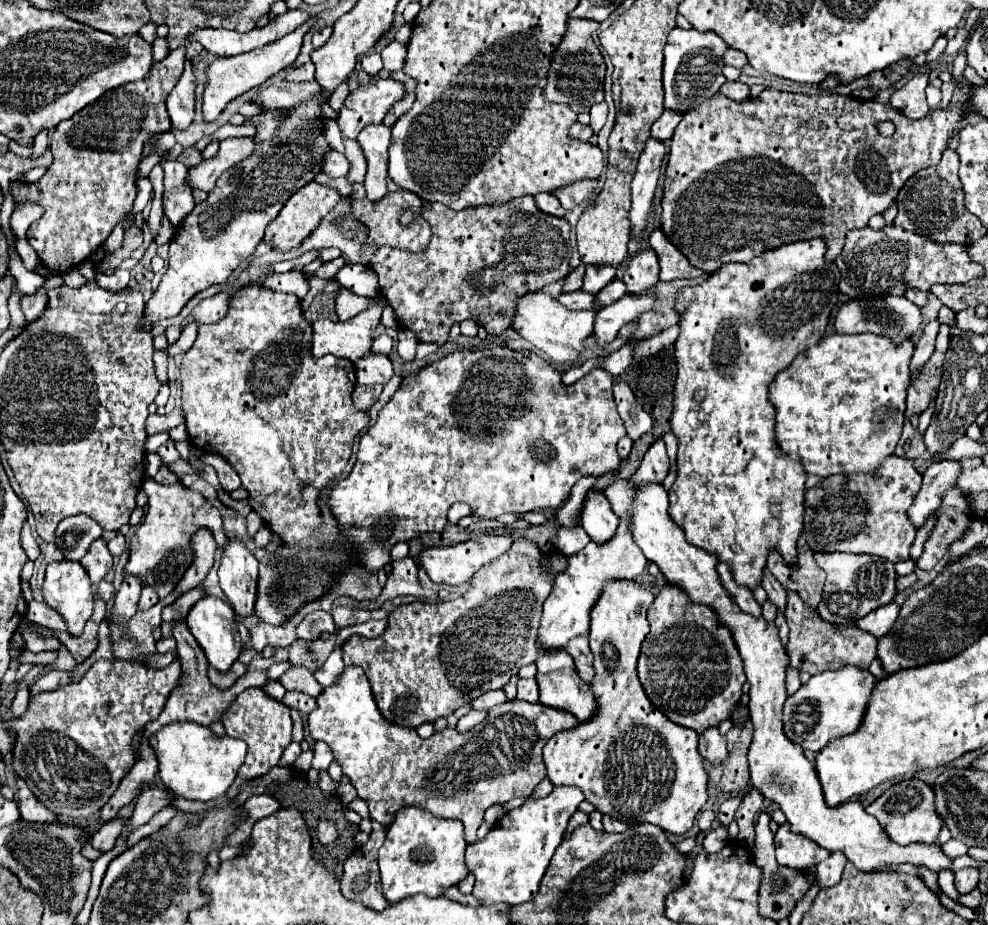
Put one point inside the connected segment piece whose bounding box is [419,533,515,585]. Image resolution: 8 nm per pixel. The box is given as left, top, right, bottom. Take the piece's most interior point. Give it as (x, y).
(445, 565)

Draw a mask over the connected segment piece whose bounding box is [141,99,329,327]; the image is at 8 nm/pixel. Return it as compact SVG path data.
M309 99L289 109L289 117L283 121L273 119L271 111L249 117L259 123L255 153L223 171L209 197L197 203L193 213L177 227L169 247L167 271L145 305L143 325L153 327L161 319L175 317L193 295L211 285L225 283L235 267L263 241L267 225L279 215L285 201L321 171L321 159L329 143L319 131L317 121L323 119L319 103L321 99Z

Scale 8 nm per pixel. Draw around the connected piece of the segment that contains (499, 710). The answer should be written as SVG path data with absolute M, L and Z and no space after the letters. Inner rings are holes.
M345 667L339 679L319 693L317 707L309 715L311 737L315 741L325 741L331 747L335 763L351 779L357 789L357 795L367 803L373 821L379 821L387 827L393 821L397 809L413 805L433 813L439 819L463 821L467 843L477 841L477 829L483 823L487 807L495 803L507 803L515 797L527 799L533 793L533 789L547 775L547 767L543 763L545 743L557 731L575 727L575 723L577 719L569 711L559 711L543 703L527 703L515 699L491 709L487 717L467 733L443 729L441 733L435 733L429 739L421 739L415 729L397 727L383 719L381 711L375 705L371 685L361 667Z

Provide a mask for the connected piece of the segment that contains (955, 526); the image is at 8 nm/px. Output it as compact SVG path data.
M953 487L943 497L943 505L939 507L939 521L929 541L925 543L923 555L917 559L917 565L925 571L933 569L941 561L945 549L963 535L969 519L971 515L967 511L967 497L957 487Z

